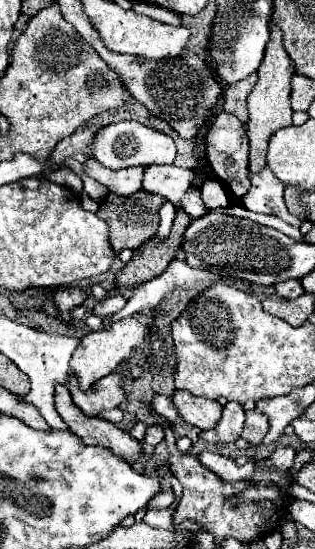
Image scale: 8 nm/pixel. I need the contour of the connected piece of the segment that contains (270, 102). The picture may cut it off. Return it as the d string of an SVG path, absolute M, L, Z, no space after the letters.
M270 21L270 41L266 47L266 55L262 65L258 67L258 81L248 95L248 123L246 135L250 141L250 173L258 173L266 165L266 147L268 139L280 127L292 125L292 109L290 109L290 79L294 75L292 59L288 57L282 45L282 31L278 25Z

